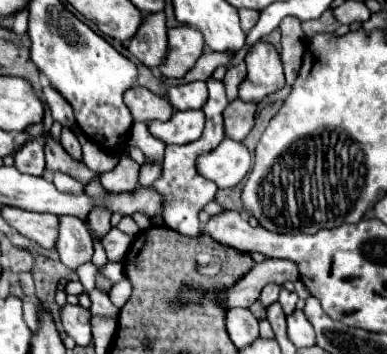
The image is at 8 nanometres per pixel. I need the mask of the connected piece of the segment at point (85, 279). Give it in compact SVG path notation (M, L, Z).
M91 261L85 263L85 265L81 265L81 267L77 267L77 275L79 275L79 281L85 287L85 293L89 293L89 291L95 289L95 273L97 273L97 267Z

